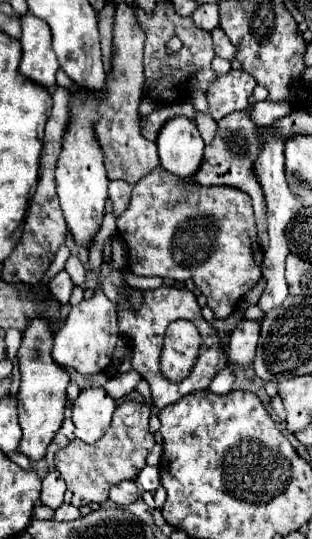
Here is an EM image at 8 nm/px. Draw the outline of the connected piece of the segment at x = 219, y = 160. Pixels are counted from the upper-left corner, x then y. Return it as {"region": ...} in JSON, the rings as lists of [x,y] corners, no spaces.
{"region":[[[231,112],[225,118],[217,122],[219,130],[211,146],[205,148],[205,158],[195,174],[193,180],[203,186],[211,184],[223,184],[223,186],[233,186],[243,192],[247,192],[253,200],[253,210],[255,210],[255,224],[257,224],[257,240],[263,250],[267,250],[269,238],[267,233],[266,202],[263,200],[263,192],[259,192],[259,184],[255,184],[255,176],[251,176],[251,164],[255,162],[255,156],[259,154],[259,144],[255,144],[255,124],[251,122],[247,112]]]}

